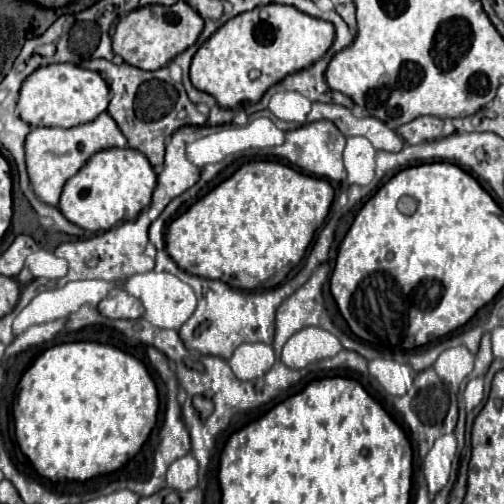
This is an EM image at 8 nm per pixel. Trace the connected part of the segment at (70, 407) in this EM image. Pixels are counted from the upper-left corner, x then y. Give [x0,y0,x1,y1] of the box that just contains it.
[13,342,159,480]

